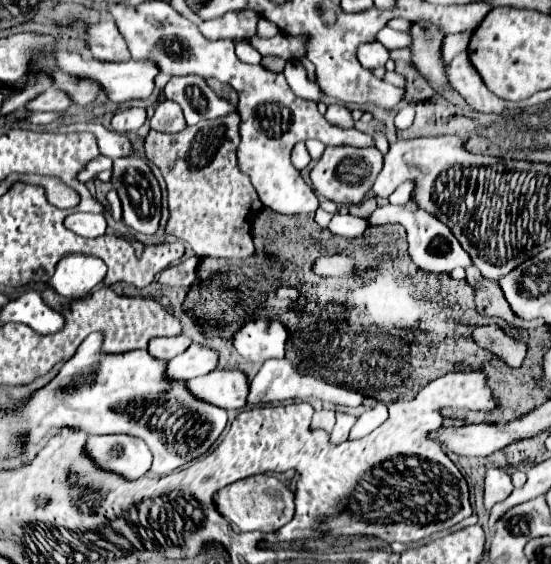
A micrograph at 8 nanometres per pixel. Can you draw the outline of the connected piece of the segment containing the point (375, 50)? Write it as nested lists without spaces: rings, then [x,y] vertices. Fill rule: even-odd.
[[[371,41],[371,43],[365,43],[359,47],[357,57],[367,69],[377,69],[377,67],[385,67],[385,63],[391,59],[389,53],[391,51],[383,43]]]

